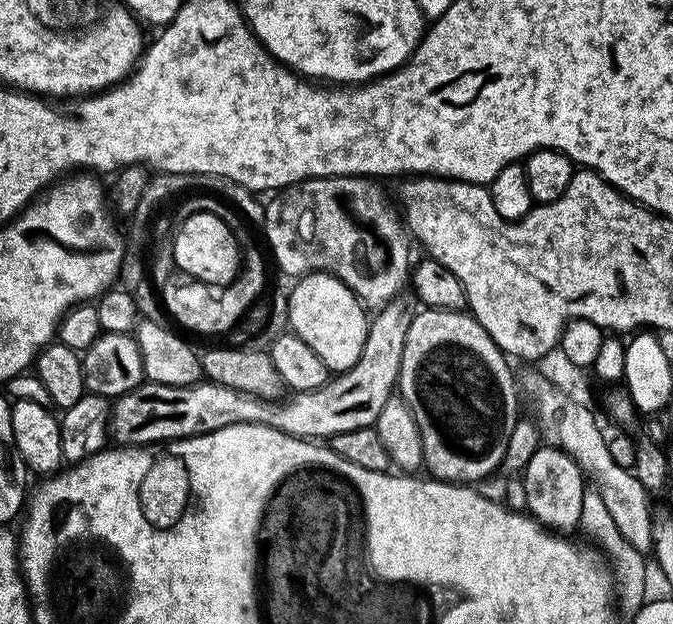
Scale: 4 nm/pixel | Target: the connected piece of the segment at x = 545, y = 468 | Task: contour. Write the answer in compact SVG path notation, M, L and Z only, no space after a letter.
M541 446L524 467L524 500L528 503L527 511L533 520L539 520L543 527L568 534L580 523L582 498L586 491L586 477L576 463L561 448Z

